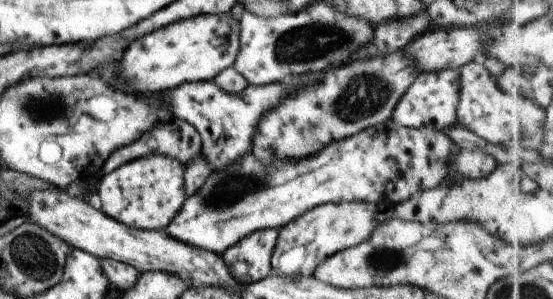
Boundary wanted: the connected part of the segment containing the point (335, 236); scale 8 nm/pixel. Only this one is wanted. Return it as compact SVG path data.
M340 201L325 203L304 211L300 217L293 219L279 229L279 236L271 257L271 273L274 276L313 275L314 269L327 257L368 241L370 235L386 223L394 219L395 205L391 202Z

